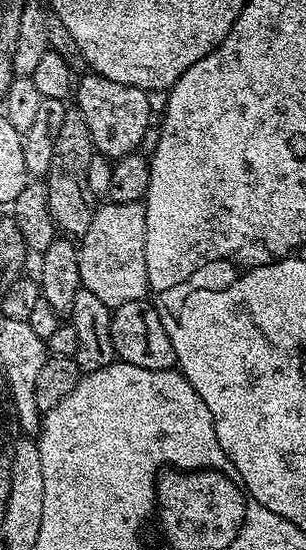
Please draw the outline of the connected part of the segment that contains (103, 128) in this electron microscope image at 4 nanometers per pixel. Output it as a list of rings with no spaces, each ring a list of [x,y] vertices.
[[[86,72],[77,79],[76,98],[77,94],[76,109],[84,116],[84,124],[88,124],[91,142],[97,153],[117,160],[139,149],[138,145],[150,130],[151,95],[147,91],[128,84],[116,84],[116,80],[108,80],[108,76]]]

